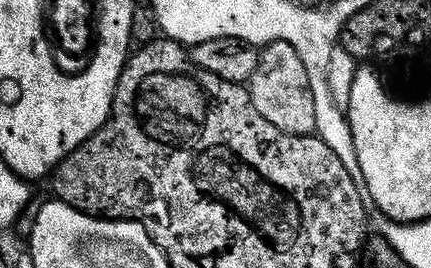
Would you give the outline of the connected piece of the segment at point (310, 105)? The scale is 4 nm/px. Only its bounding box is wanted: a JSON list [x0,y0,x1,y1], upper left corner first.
[248,42,318,134]

